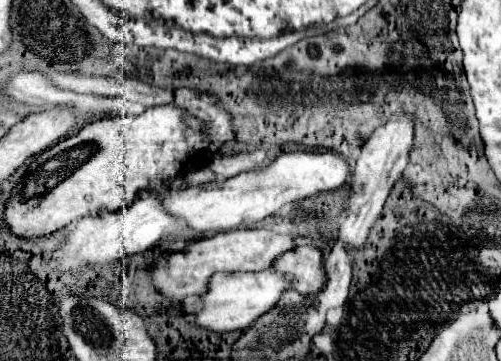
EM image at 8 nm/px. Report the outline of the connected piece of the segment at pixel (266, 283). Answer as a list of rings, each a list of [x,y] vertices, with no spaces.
[[[264,269],[260,273],[216,273],[216,277],[208,281],[208,293],[200,297],[202,309],[196,311],[194,325],[214,333],[242,331],[252,321],[256,321],[258,315],[264,315],[278,303],[282,291],[290,287],[288,281],[290,277],[280,275],[272,269]]]

